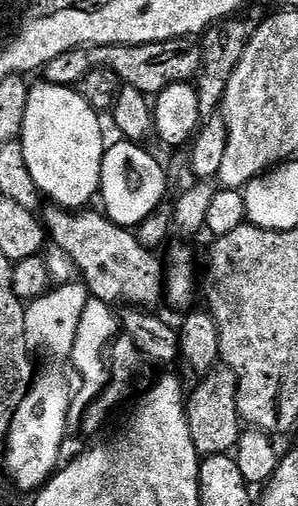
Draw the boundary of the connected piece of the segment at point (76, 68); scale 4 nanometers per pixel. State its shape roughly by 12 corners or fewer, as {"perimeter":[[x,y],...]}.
{"perimeter":[[195,38],[58,53],[45,80],[75,88],[109,67],[155,97],[200,74]]}

